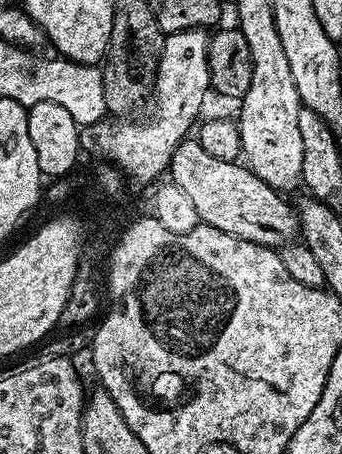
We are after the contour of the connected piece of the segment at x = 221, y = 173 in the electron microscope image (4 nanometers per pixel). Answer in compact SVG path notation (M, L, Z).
M187 138L181 140L176 146L168 165L169 179L180 190L184 190L185 196L190 199L192 206L196 206L196 214L199 221L216 230L224 230L224 234L232 234L235 238L244 238L248 242L256 242L265 248L281 249L282 245L291 243L299 235L300 225L297 211L285 200L279 189L268 186L256 174L250 171L242 162L223 162L221 158L212 158L212 154L199 146L197 139Z

